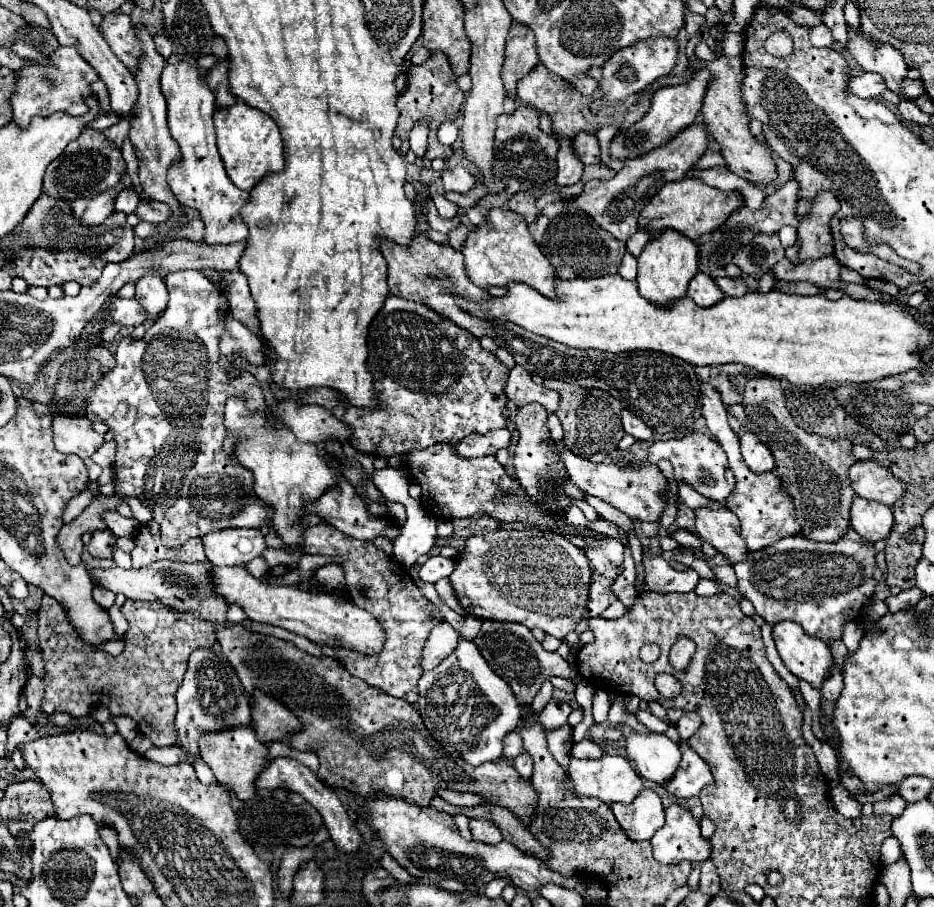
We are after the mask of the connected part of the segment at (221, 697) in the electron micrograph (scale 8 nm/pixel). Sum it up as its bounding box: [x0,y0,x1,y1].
[176,648,250,758]

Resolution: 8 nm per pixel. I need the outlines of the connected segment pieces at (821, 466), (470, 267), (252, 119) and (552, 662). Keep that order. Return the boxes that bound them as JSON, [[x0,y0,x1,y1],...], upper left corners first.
[[744,376,856,542],[464,210,556,298],[214,102,284,190],[474,620,582,706]]

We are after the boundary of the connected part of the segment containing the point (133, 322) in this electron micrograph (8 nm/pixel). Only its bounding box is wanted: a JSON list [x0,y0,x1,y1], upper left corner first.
[110,298,146,328]

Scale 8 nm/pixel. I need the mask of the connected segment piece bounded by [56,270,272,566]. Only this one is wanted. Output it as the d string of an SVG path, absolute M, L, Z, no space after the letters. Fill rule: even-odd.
M198 270L168 274L166 288L170 294L170 302L164 314L146 330L146 336L142 340L120 340L114 352L116 366L104 374L92 402L88 404L86 418L92 422L100 420L114 432L116 494L94 498L92 504L82 512L82 516L60 528L56 542L60 544L60 550L72 566L78 566L82 562L82 534L106 528L106 524L102 522L102 512L116 510L116 504L124 502L124 496L136 496L152 510L154 520L160 524L162 544L166 548L178 548L188 538L202 538L204 534L222 528L262 528L270 524L270 508L252 492L252 472L242 468L234 456L226 456L222 450L222 442L226 436L222 418L226 398L234 394L244 394L248 400L248 408L254 410L264 408L264 395L258 380L250 372L244 372L228 382L226 370L218 368L218 342L220 334L224 332L224 320L218 314L220 292ZM194 416L200 416L200 420L204 422L200 428L194 428Z

